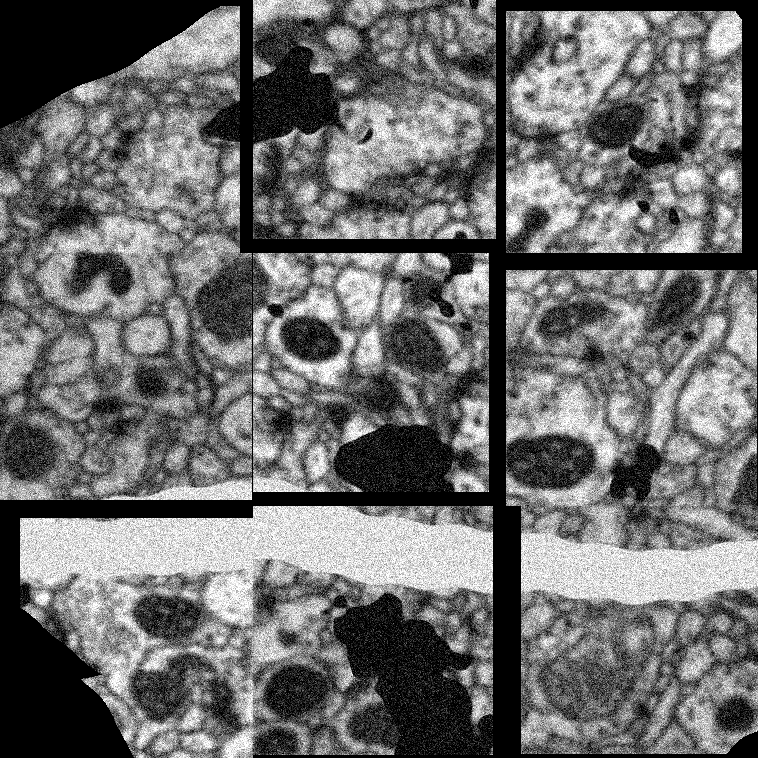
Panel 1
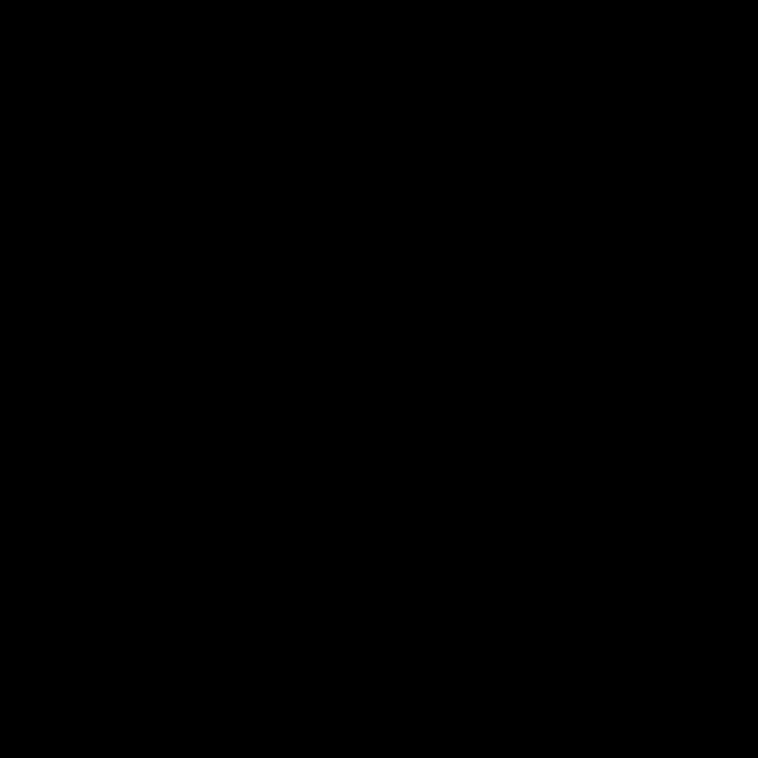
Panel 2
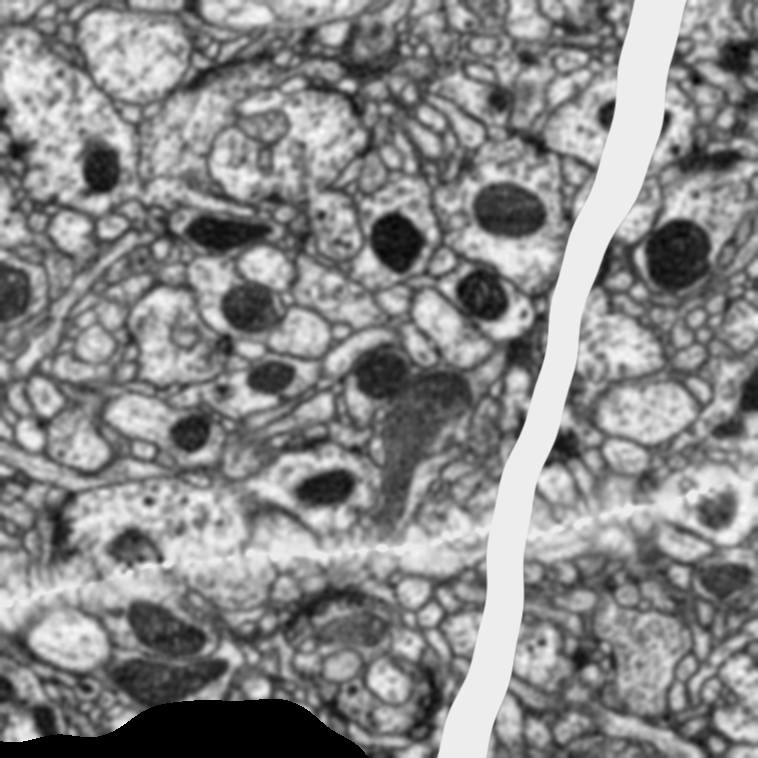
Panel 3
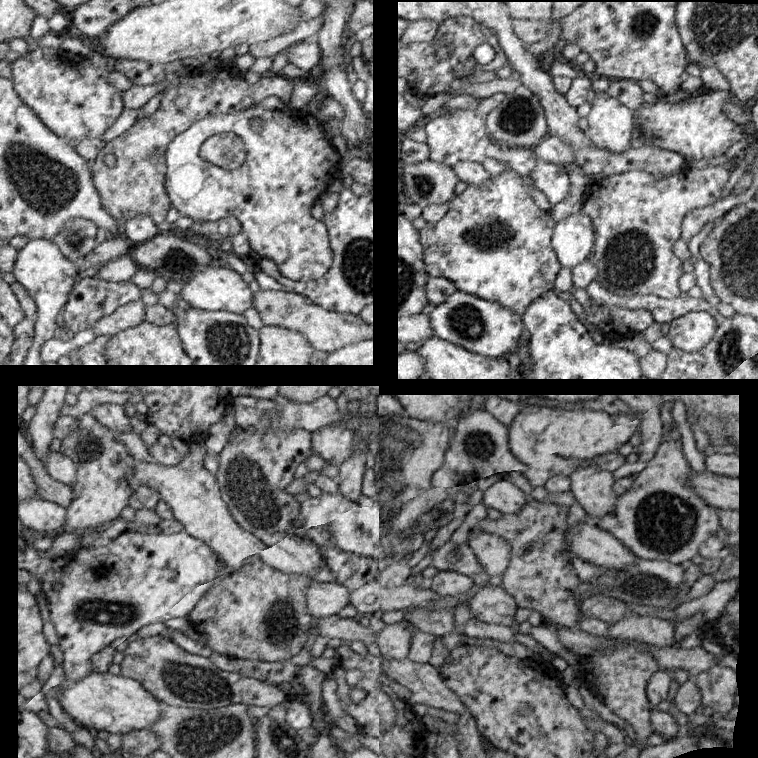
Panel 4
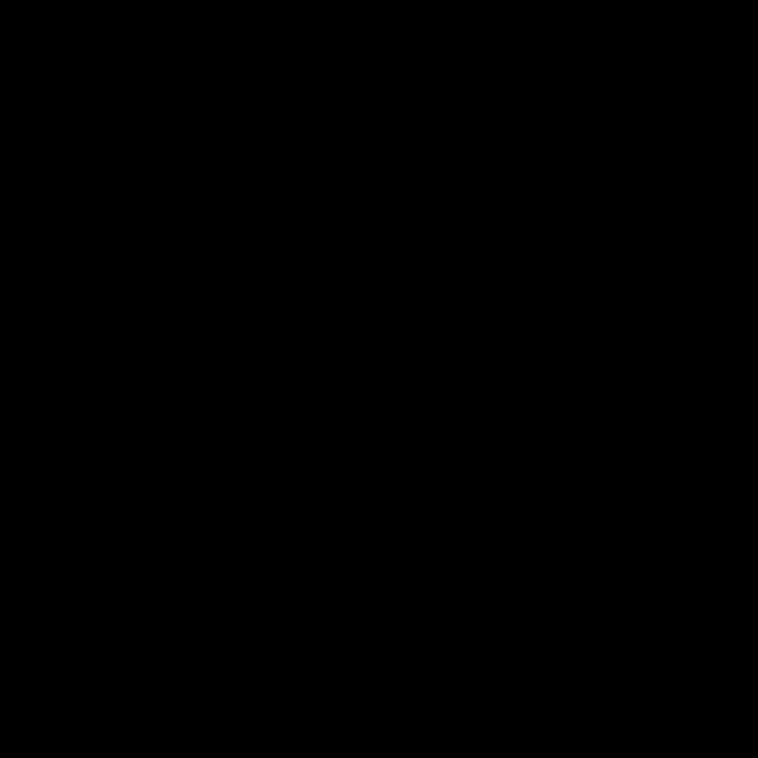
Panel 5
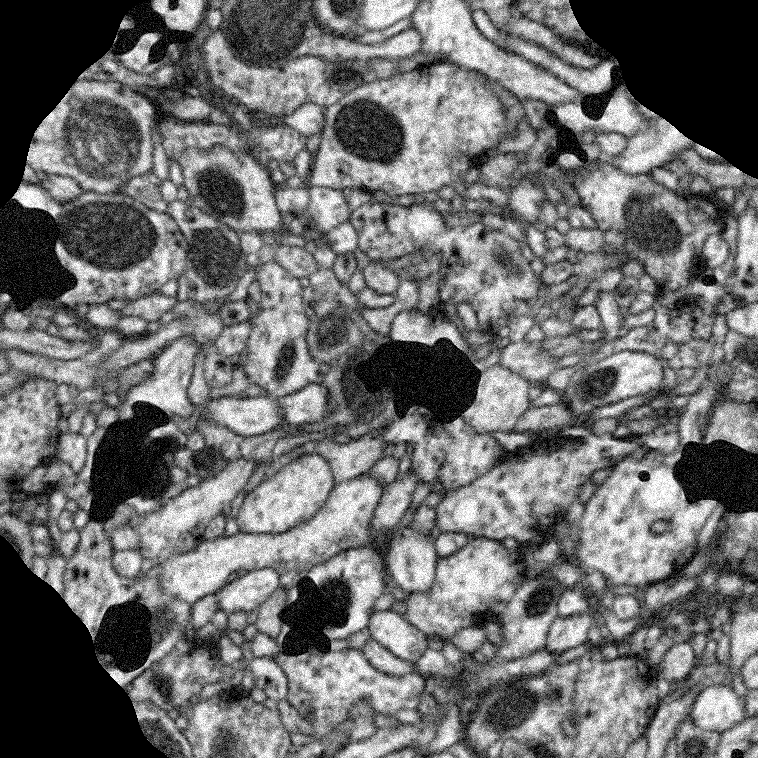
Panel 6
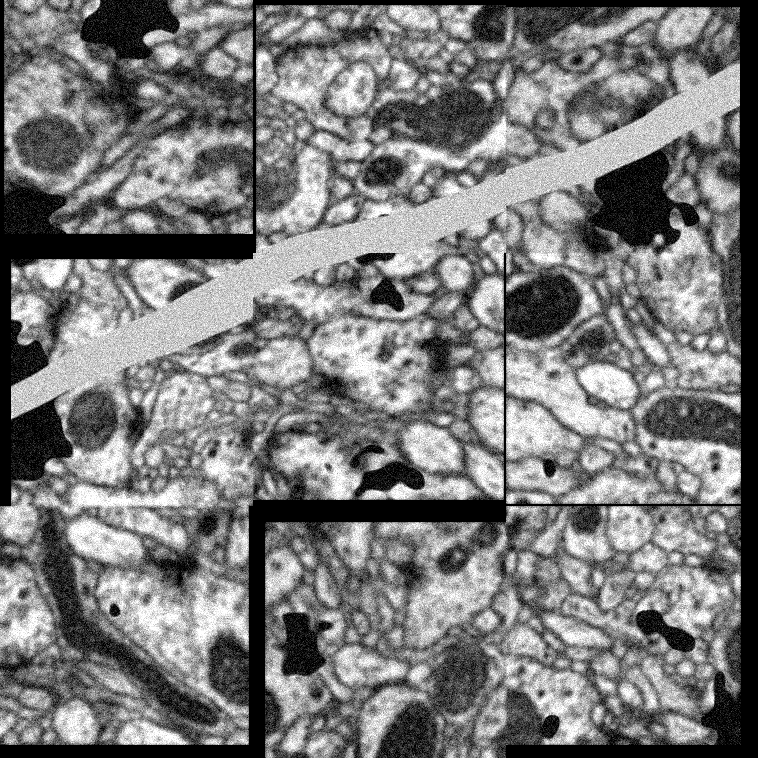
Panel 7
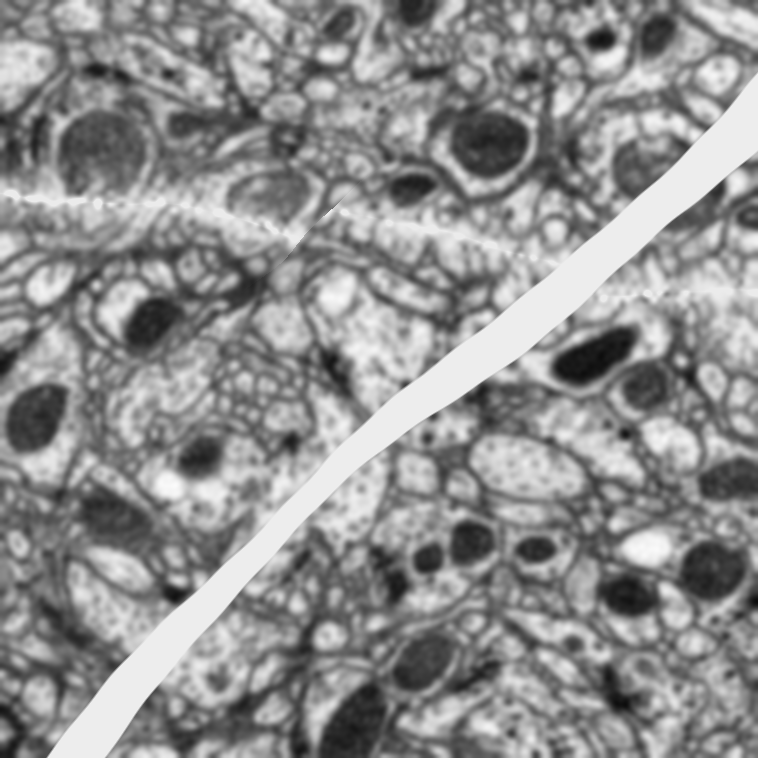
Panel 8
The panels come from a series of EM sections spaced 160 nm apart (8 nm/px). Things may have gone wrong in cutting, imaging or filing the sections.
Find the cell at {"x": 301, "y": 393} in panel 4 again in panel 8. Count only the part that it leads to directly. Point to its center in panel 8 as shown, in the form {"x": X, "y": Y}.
{"x": 283, "y": 323}

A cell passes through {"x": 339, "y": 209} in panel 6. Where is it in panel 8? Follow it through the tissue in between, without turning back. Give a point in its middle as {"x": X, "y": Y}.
{"x": 326, "y": 636}

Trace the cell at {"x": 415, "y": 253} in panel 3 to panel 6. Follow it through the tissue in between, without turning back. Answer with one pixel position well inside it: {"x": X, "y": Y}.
{"x": 521, "y": 495}

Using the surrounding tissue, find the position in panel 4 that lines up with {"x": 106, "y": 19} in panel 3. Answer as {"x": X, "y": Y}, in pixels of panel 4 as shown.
{"x": 44, "y": 56}

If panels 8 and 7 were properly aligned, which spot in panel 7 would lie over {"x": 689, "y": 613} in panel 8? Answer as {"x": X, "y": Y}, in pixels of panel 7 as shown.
{"x": 641, "y": 530}

